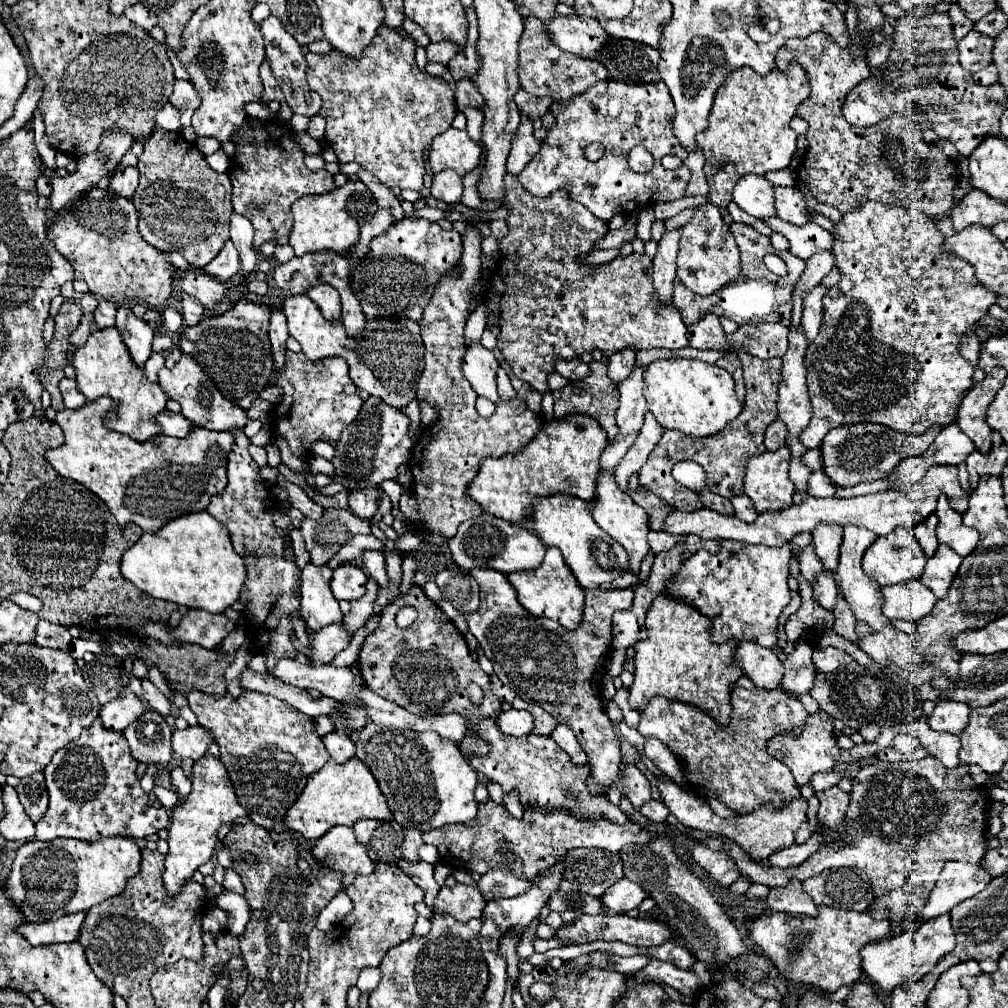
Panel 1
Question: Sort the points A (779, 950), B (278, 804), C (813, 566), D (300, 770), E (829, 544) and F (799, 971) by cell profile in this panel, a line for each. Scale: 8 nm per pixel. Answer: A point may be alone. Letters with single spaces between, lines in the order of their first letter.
A F
B D
C
E

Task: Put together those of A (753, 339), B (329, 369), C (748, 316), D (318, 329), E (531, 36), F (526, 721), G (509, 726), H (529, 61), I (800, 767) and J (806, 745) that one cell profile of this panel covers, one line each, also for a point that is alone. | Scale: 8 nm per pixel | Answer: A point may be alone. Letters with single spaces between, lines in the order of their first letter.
A
B
C
D
E H
F G
I J

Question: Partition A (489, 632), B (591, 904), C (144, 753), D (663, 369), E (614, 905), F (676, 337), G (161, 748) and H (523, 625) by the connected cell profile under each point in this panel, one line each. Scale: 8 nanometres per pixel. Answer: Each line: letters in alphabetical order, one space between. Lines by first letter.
A H
B
C G
D
E
F

